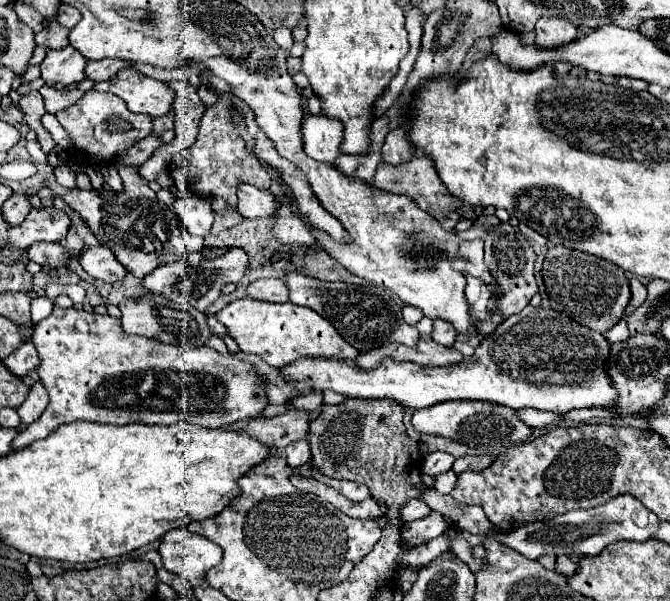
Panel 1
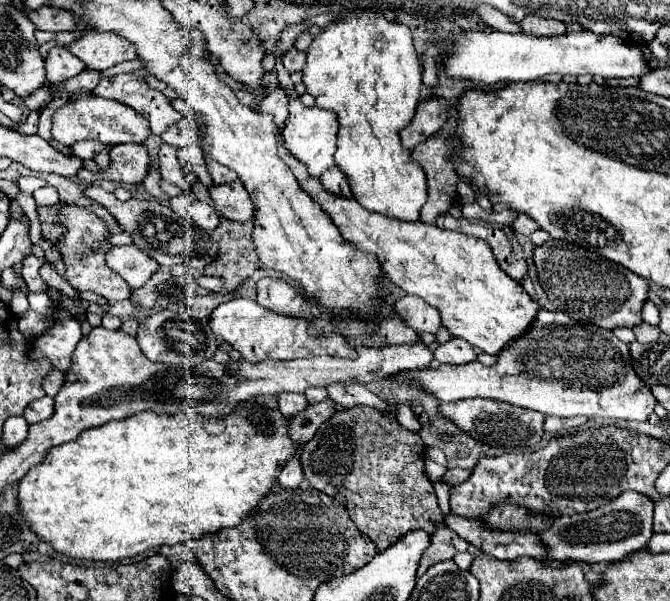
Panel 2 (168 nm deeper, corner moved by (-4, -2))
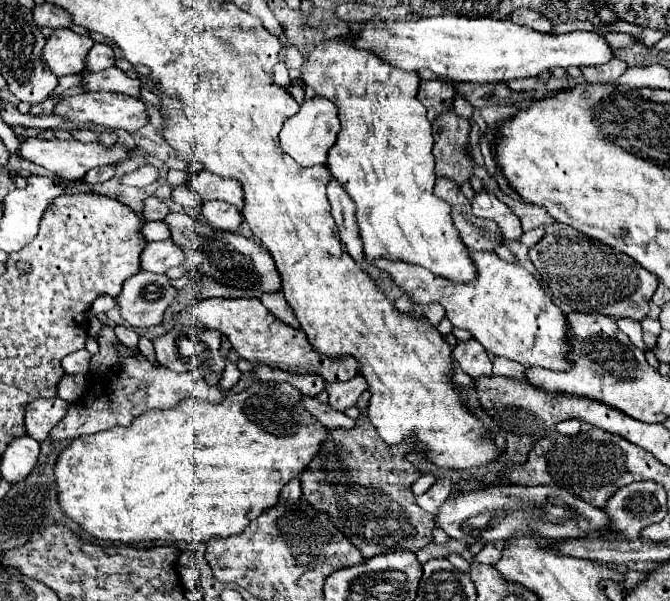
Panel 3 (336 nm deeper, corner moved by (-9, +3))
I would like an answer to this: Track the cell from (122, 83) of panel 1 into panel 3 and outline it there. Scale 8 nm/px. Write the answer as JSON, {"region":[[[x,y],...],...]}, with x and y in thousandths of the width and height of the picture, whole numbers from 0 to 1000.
{"region":[[[169,110],[169,113],[160,113],[160,116],[151,116],[151,120],[133,120],[121,143],[133,153],[148,153],[148,150],[160,150],[160,153],[181,153],[181,156],[190,156],[190,160],[201,160],[207,163],[207,153],[210,153],[210,136],[207,133],[199,133],[193,130],[181,113]]]}

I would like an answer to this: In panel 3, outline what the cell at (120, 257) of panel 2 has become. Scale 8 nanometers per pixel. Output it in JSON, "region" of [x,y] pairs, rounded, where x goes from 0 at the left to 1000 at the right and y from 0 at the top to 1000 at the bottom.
{"region":[[[255,399],[219,403],[210,419],[210,449],[231,456],[246,456],[252,446],[267,443],[270,436],[276,436],[273,416],[264,413]]]}

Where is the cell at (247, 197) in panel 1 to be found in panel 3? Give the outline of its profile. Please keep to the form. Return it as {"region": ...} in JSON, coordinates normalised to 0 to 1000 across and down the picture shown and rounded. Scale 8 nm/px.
{"region":[[[312,283],[285,290],[279,309],[303,333],[336,333],[363,349],[363,313],[351,296],[330,296]]]}

